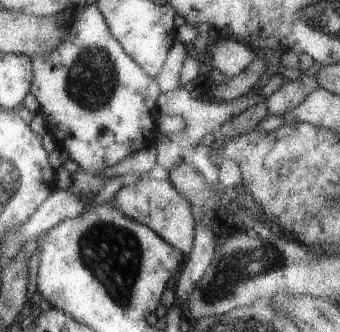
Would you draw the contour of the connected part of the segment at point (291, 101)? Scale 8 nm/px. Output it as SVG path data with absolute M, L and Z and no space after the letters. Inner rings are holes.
M302 74L300 79L289 80L266 100L267 115L282 115L296 107L307 95L318 88L314 79Z

